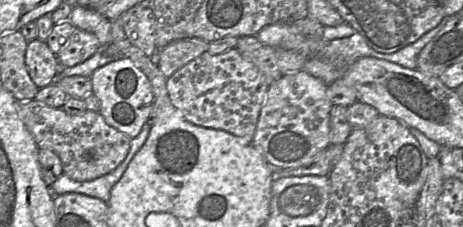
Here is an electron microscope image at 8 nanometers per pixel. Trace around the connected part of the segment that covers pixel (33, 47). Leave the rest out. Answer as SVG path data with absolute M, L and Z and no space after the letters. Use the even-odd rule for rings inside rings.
M39 39L28 42L25 64L31 79L39 89L52 84L61 68L47 43Z

